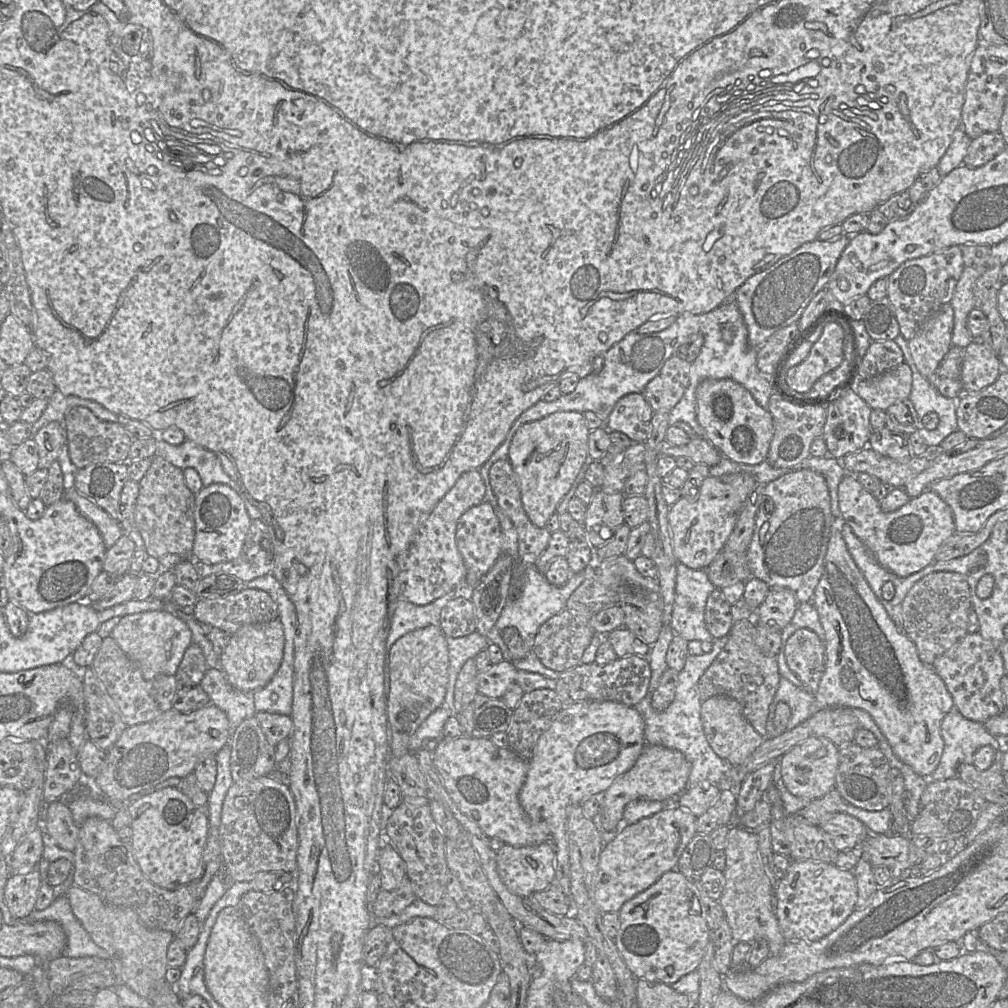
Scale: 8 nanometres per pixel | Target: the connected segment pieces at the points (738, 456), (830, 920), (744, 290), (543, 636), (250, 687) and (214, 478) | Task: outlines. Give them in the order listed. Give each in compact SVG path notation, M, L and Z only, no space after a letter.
M731 379L702 381L696 391L696 412L705 437L724 457L745 465L758 465L767 459L774 433L773 418L743 385Z
M793 860L775 891L775 913L786 941L814 942L836 930L856 909L858 890L853 871L838 868L834 863Z
M842 235L838 240L807 242L782 257L771 267L748 278L740 286L730 300L734 300L743 318L748 332L750 345L759 349L769 337L777 331L796 323L802 316L805 308L815 295L823 290L833 274L836 264L846 246L850 242L850 236Z
M563 610L545 621L539 628L532 652L541 663L556 672L563 673L580 664L585 649L595 635L590 619L595 613L583 613L575 610Z
M279 619L245 625L231 636L219 655L221 668L232 686L242 692L254 693L265 687L277 672L283 659L284 645L284 630Z
M158 438L155 456L182 470L188 467L195 469L204 486L221 483L240 491L237 484L224 471L217 455L189 439L179 445L171 445Z

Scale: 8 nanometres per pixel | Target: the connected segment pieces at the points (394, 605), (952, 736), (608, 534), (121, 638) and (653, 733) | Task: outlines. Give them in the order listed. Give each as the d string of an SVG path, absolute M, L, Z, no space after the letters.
M462 587L426 605L416 605L402 599L394 599L390 602L389 630L385 641L387 651L397 639L408 632L429 625L439 626L440 615L445 605L456 597L470 598L470 595L471 588Z
M956 708L943 718L940 733L944 750L940 763L928 783L956 778L960 764L972 764L974 753L982 746L1004 748L1002 740L990 734L983 723L966 719Z
M596 490L587 506L583 523L588 542L596 549L611 539L618 526L624 524L622 492L605 492Z
M145 611L124 616L110 637L138 666L145 680L151 680L158 675L175 676L184 652L193 643L188 625L167 611Z
M728 636L713 640L709 652L700 655L690 655L683 668L679 671L678 683L672 702L666 709L656 712L651 705L651 695L646 697L635 707L642 715L645 722L646 744L658 745L681 752L690 764L690 773L686 789L698 784L701 781L708 781L711 784L723 785L723 775L732 765L720 758L709 745L705 736L700 709L702 700L698 692L698 682L706 669L711 665L728 641Z

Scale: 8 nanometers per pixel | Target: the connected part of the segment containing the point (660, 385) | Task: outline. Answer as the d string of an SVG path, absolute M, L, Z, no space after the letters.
M676 355L647 383L641 394L654 412L667 412L680 401L690 382L691 363Z

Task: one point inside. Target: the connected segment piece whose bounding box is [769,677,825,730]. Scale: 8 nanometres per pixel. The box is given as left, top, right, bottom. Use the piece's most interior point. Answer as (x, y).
(803, 704)

